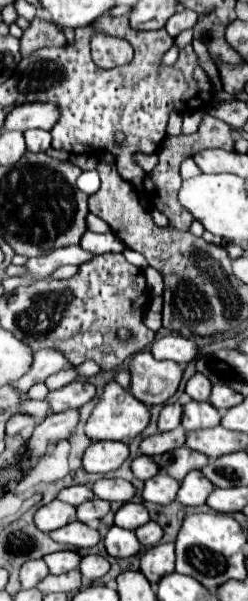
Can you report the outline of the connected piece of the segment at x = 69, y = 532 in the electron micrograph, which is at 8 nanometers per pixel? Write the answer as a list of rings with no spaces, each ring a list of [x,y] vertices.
[[[73,521],[61,529],[51,531],[51,537],[59,543],[65,543],[73,549],[81,549],[81,547],[93,547],[99,543],[99,531],[91,529],[89,525],[81,523],[81,521]]]

